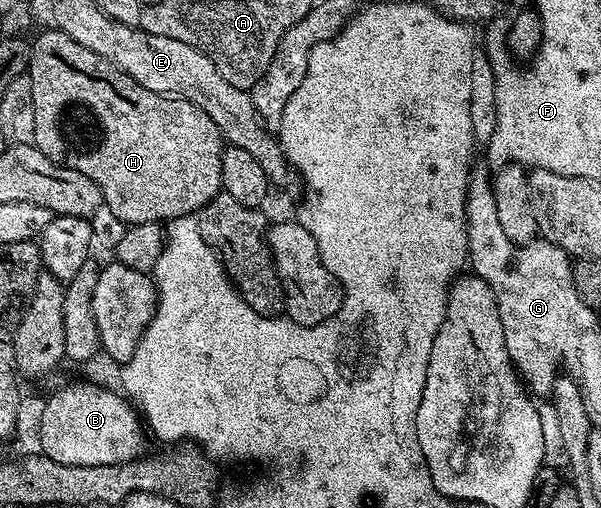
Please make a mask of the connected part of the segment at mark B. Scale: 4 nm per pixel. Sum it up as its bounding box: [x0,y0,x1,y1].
[38,384,148,466]

